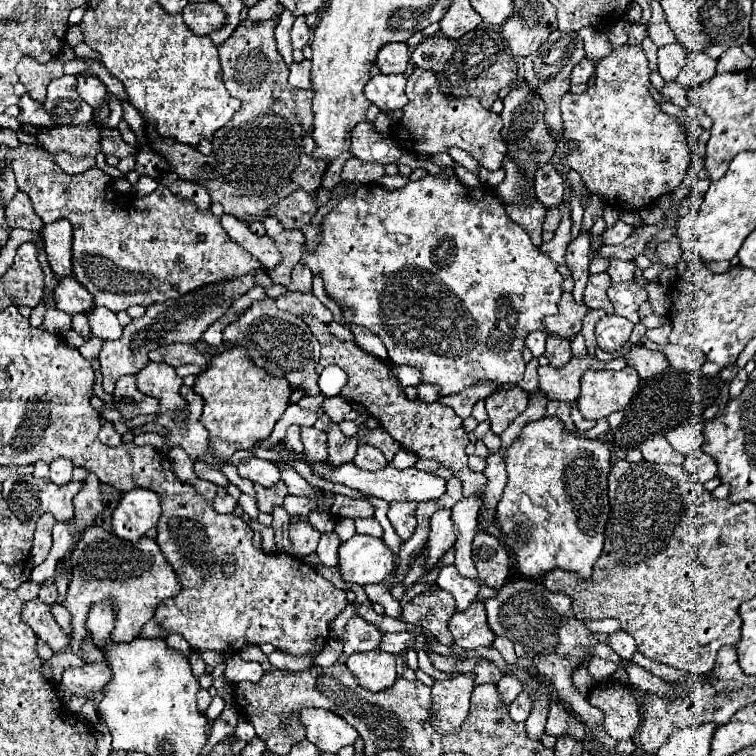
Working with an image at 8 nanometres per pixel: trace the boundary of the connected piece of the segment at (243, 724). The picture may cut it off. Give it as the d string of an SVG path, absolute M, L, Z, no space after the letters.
M240 718L240 720L238 720L238 726L236 726L234 736L236 736L238 740L242 740L244 744L248 744L252 738L256 738L256 732L254 732L254 728L252 728L252 724L250 724L250 722L246 722L244 718Z

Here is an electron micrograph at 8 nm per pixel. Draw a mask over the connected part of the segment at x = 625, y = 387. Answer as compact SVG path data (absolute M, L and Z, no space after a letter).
M626 366L620 372L586 370L582 374L582 392L578 396L580 412L586 420L600 420L622 410L636 394L640 376Z

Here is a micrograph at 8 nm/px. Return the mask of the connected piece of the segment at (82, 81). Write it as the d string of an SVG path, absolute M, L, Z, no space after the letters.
M80 74L80 76L78 76L78 94L80 94L94 110L100 110L102 104L106 102L108 90L106 90L106 86L104 86L98 78Z

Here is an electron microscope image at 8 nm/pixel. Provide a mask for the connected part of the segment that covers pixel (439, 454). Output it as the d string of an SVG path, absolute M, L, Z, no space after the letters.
M304 318L304 322L310 326L312 334L322 346L322 356L316 366L320 372L324 366L336 364L348 374L348 382L342 388L342 396L346 400L362 404L374 418L380 420L380 426L408 452L416 454L418 458L432 458L444 466L448 466L454 476L460 478L464 494L480 494L484 492L486 478L482 472L472 472L468 468L468 456L464 452L468 440L468 434L462 428L462 418L456 416L456 412L440 402L422 402L422 400L408 400L402 392L400 382L394 378L388 362L364 352L354 342L342 342L336 336L330 334L328 324L318 322L316 318Z

